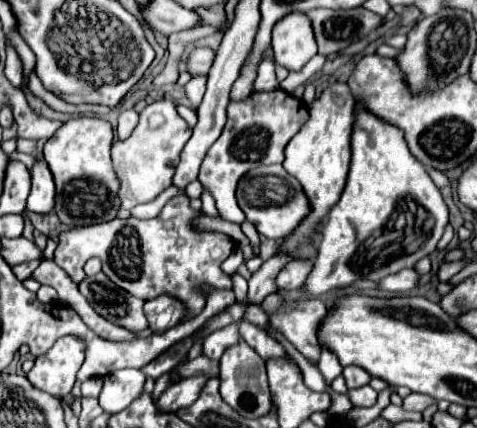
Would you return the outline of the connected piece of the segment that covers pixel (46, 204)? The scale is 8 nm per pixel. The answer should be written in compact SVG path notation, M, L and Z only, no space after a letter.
M37 161L31 169L31 195L27 199L27 209L39 215L49 215L55 207L55 181L45 161Z

